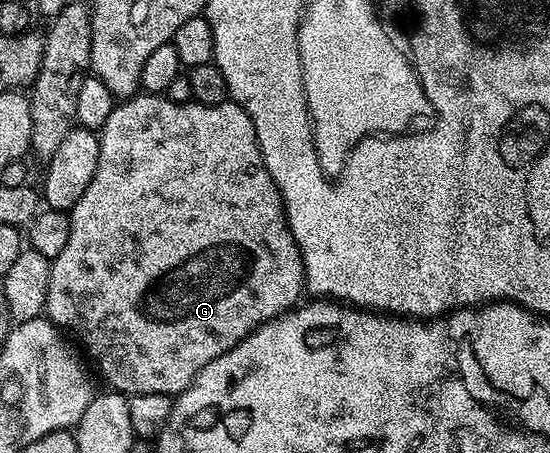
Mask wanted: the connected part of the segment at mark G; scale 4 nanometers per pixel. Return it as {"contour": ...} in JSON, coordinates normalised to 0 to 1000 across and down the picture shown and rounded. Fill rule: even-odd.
{"contour":[[[247,205],[211,225],[205,249],[198,249],[198,267],[191,267],[178,302],[176,382],[169,382],[162,417],[147,426],[147,444],[127,461],[129,503],[118,550],[111,550],[111,558],[93,574],[82,695],[102,722],[120,726],[145,759],[151,755],[158,764],[156,781],[173,790],[196,857],[233,876],[256,868],[300,868],[316,876],[355,839],[358,823],[365,823],[380,797],[395,797],[402,779],[424,770],[424,762],[458,740],[475,715],[518,693],[545,667],[544,649],[549,653],[555,642],[551,570],[525,506],[511,426],[496,391],[489,391],[489,373],[482,373],[460,267],[435,227],[316,227],[296,210]]]}

